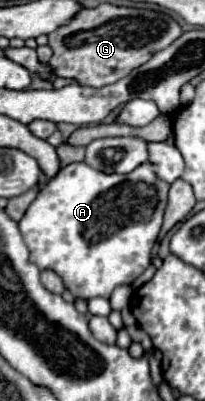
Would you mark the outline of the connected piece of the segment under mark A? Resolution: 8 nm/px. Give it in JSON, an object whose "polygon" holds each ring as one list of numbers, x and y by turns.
{"polygon":[[86,162,62,166,58,174,38,192,36,200,28,206,26,214,18,222,20,234,30,250,28,260,40,270,56,272,64,280,66,290,70,290,76,298,110,298,114,288,132,284,148,268,148,256,158,242,162,218,168,206,168,190,170,184,156,174,156,164,152,162,140,164,126,176,118,176,116,172,98,172]]}

